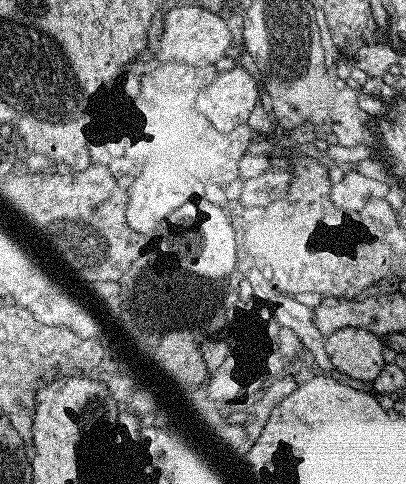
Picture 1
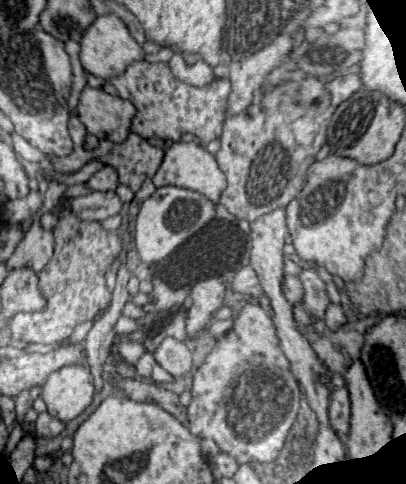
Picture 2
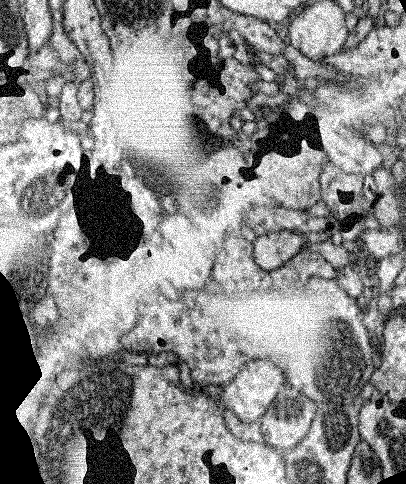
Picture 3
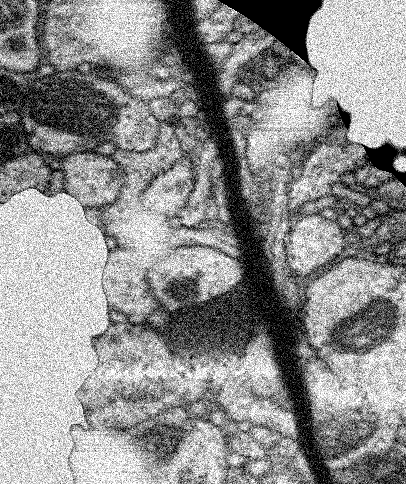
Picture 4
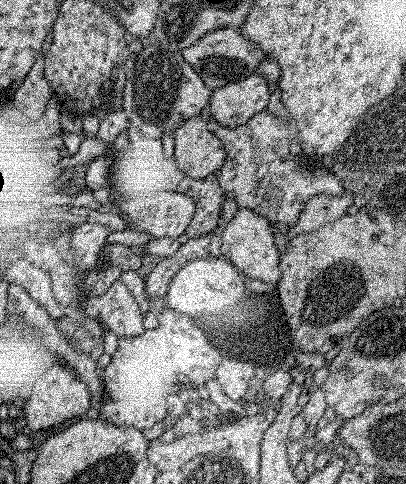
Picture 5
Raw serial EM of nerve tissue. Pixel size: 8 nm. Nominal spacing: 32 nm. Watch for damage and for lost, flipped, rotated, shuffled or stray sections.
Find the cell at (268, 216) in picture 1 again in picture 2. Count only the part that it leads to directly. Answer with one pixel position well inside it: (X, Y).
(73, 278)

